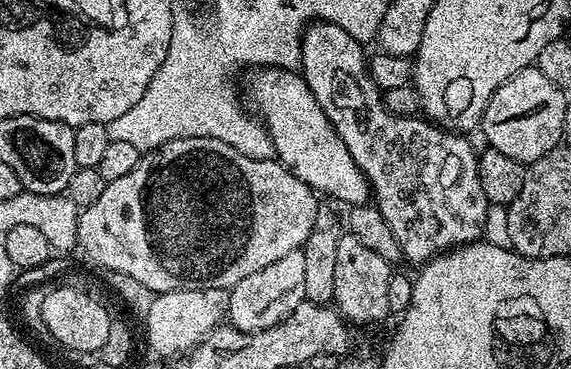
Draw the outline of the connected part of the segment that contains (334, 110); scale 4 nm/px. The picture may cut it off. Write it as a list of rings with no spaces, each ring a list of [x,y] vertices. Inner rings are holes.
[[[314,20],[305,27],[305,34],[301,37],[299,73],[305,79],[307,88],[311,88],[315,100],[319,100],[319,108],[323,108],[327,120],[331,120],[335,132],[339,132],[339,140],[343,140],[343,144],[347,144],[347,152],[351,152],[351,160],[355,160],[355,164],[359,164],[363,176],[369,182],[372,201],[379,208],[379,212],[383,212],[383,220],[387,220],[387,225],[391,227],[391,232],[399,240],[402,259],[406,263],[409,261],[417,262],[416,264],[424,264],[430,262],[438,254],[444,254],[445,251],[459,246],[467,246],[470,242],[476,242],[482,237],[485,228],[485,214],[489,210],[490,204],[483,196],[483,188],[479,184],[479,172],[477,171],[478,151],[476,149],[473,150],[472,144],[465,139],[468,137],[464,133],[442,130],[440,126],[421,116],[405,117],[392,114],[385,107],[383,92],[375,84],[375,80],[369,77],[367,53],[365,54],[365,50],[366,47],[362,43],[356,42],[347,32],[343,32],[343,28],[339,28],[339,24]]]

